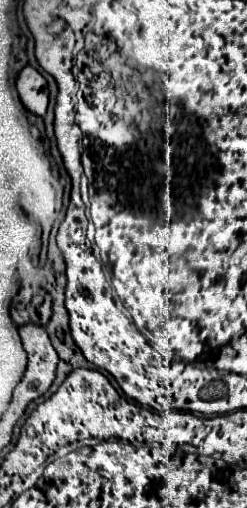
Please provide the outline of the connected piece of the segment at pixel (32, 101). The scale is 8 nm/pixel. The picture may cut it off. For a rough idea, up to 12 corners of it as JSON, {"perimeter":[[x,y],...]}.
{"perimeter":[[36,68],[18,76],[22,104],[38,116],[48,108],[48,82]]}

